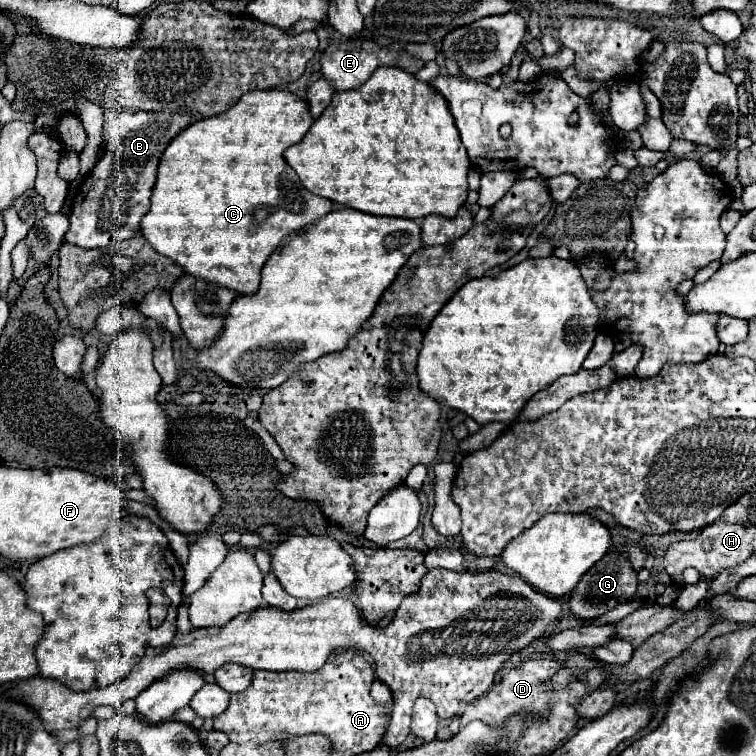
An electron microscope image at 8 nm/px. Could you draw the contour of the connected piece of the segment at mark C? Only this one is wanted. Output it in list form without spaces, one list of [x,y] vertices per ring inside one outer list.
[[[279,89],[251,91],[225,113],[189,125],[171,141],[161,157],[151,209],[141,221],[145,239],[155,251],[171,257],[191,275],[233,289],[239,295],[255,293],[261,267],[277,249],[279,241],[307,223],[325,217],[333,209],[329,199],[317,197],[303,185],[297,185],[297,173],[283,159],[283,151],[301,141],[311,125],[309,103]]]

